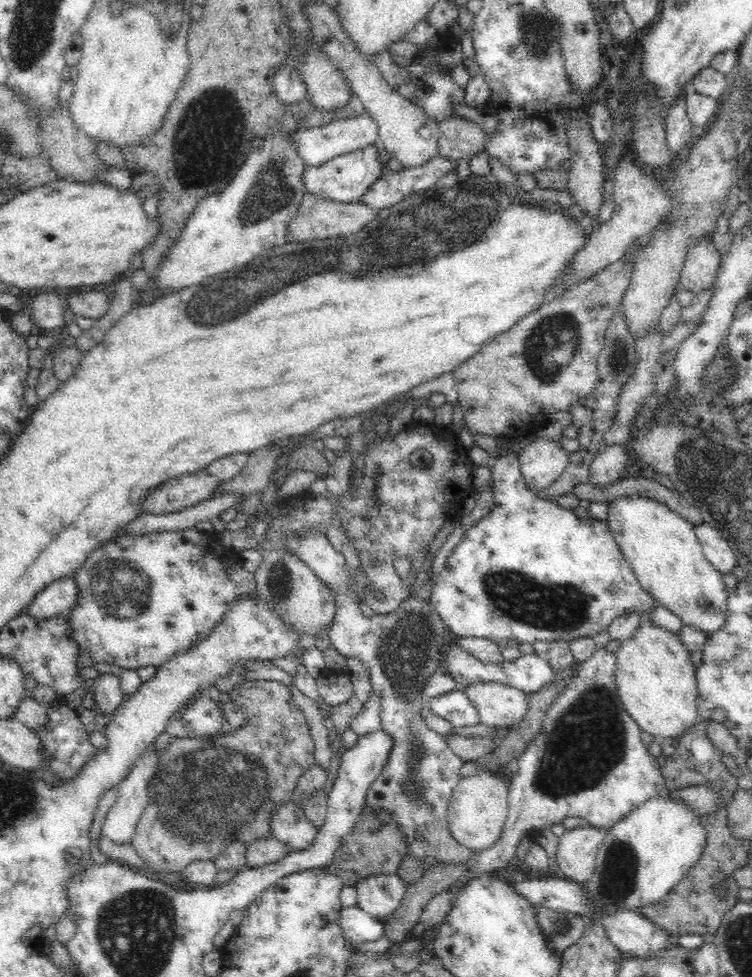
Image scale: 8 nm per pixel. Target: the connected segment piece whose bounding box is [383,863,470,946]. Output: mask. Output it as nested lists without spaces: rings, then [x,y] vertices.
[[[470,863],[462,866],[459,864],[430,866],[418,882],[409,885],[396,912],[384,920],[384,938],[392,946],[399,945],[404,939],[408,939],[410,930],[420,922],[420,916],[428,906],[429,900],[458,880],[469,866]]]

